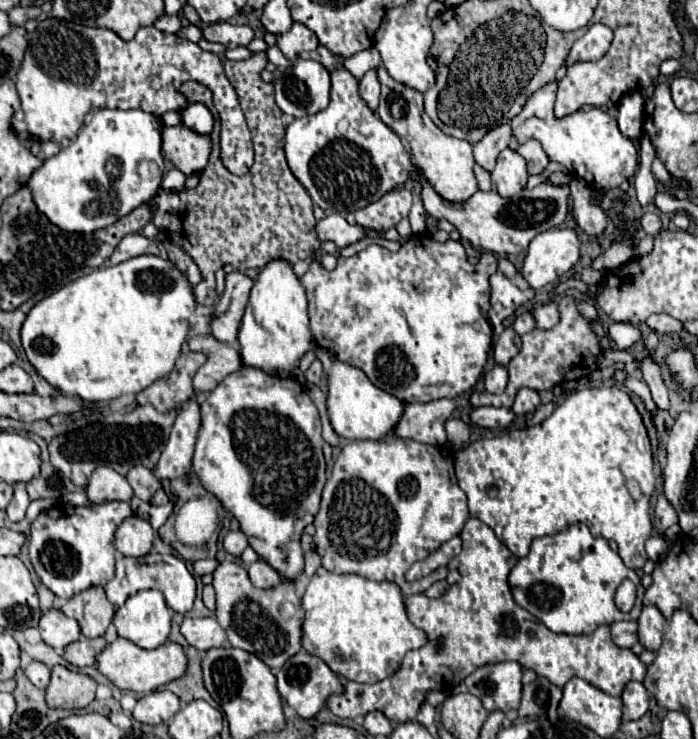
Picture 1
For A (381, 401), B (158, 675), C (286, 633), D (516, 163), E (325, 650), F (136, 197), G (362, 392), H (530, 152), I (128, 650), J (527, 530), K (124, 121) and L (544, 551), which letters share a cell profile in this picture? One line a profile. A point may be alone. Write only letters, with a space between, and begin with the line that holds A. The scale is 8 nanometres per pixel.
A G
B I
C
D
E
F K
H
J
L

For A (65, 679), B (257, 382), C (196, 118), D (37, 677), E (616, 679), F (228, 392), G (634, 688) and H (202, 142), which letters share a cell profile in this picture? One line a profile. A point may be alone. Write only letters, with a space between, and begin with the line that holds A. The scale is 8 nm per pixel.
A
B F
C
D
E
G
H

